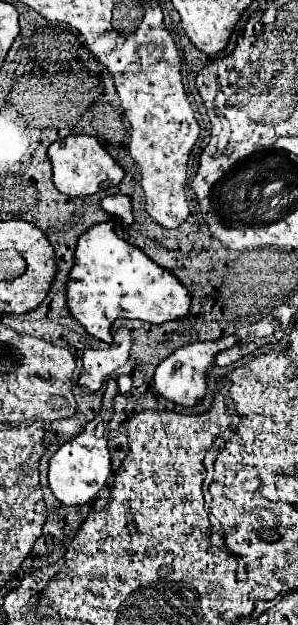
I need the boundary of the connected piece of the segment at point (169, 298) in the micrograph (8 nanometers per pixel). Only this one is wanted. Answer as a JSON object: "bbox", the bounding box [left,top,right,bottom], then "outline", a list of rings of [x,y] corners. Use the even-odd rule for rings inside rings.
{"bbox":[65,221,189,343],"outline":[[[103,221],[87,229],[75,247],[73,267],[65,285],[67,309],[85,331],[111,343],[111,323],[117,317],[165,323],[189,313],[189,293],[175,275],[155,265],[139,247],[123,241],[113,231],[113,221]]]}

